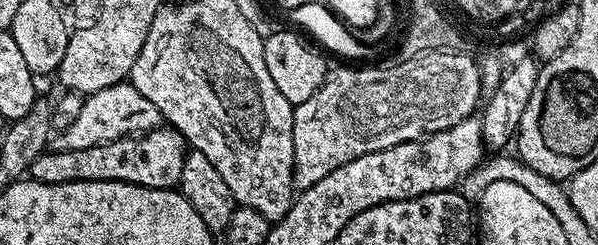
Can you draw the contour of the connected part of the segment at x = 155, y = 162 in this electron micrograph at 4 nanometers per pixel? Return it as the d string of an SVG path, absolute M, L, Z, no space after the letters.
M163 124L159 129L149 130L146 134L118 138L109 144L101 144L84 150L48 149L35 157L29 174L34 181L45 184L132 182L154 190L170 190L178 187L181 172L185 168L187 153L189 153L189 147L182 136L170 125Z

